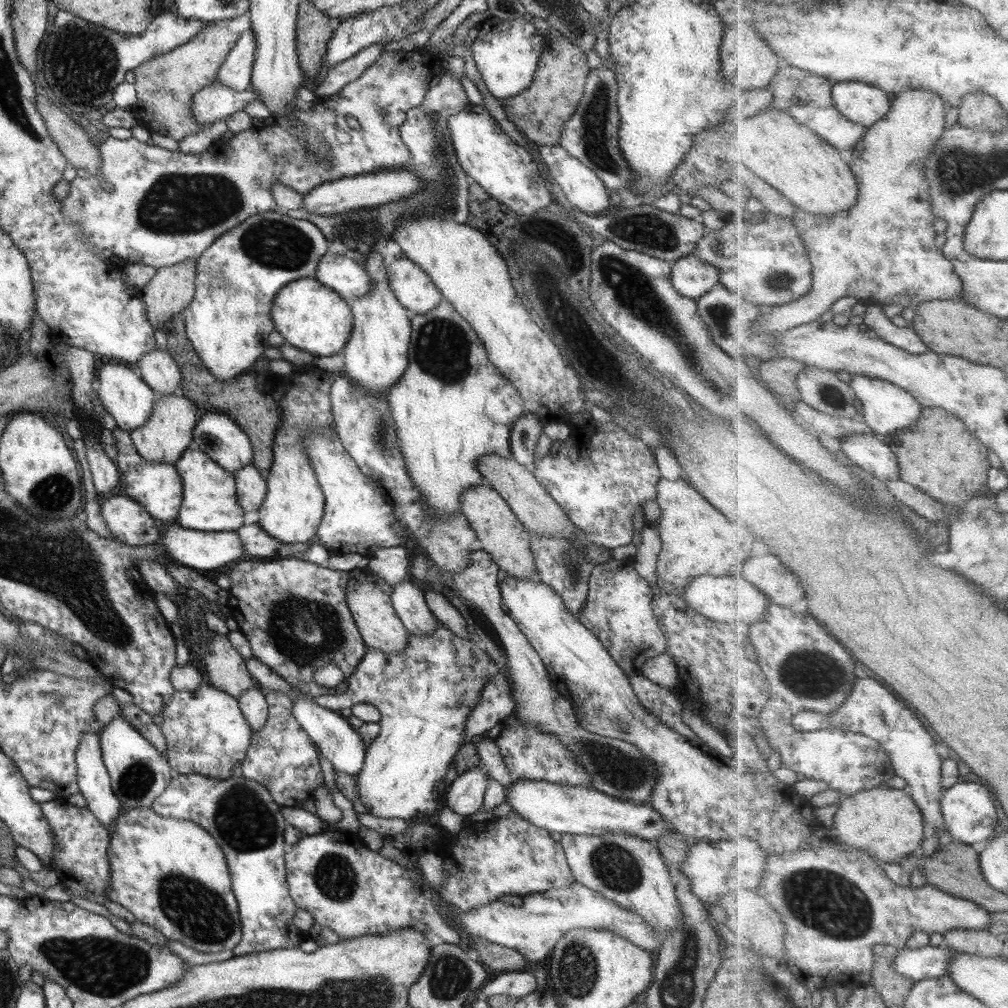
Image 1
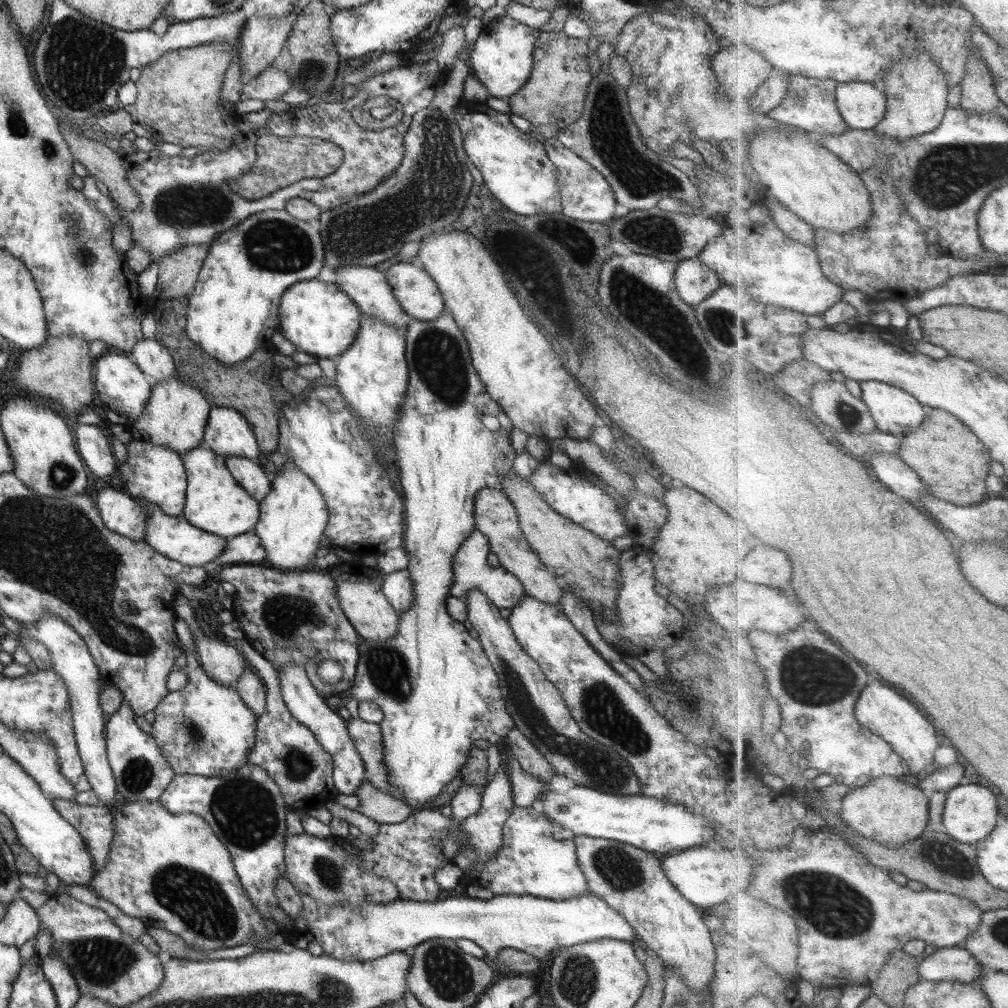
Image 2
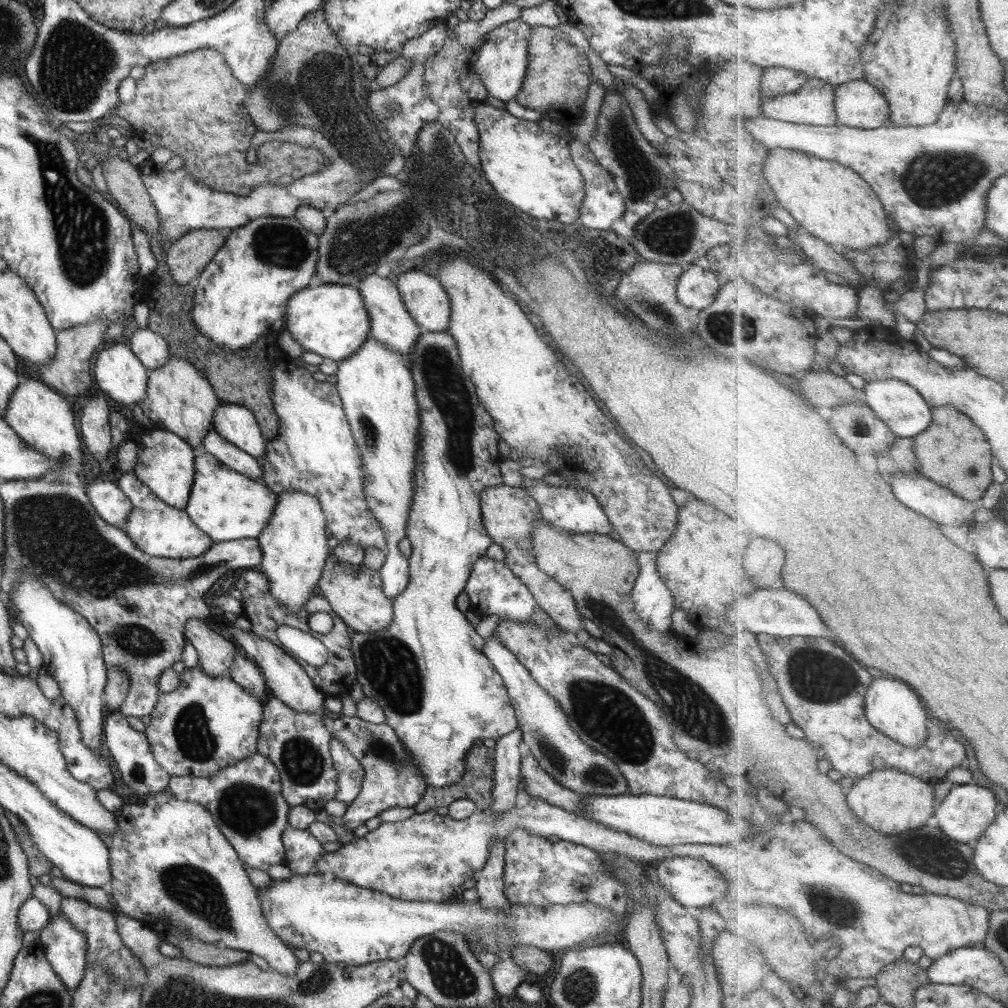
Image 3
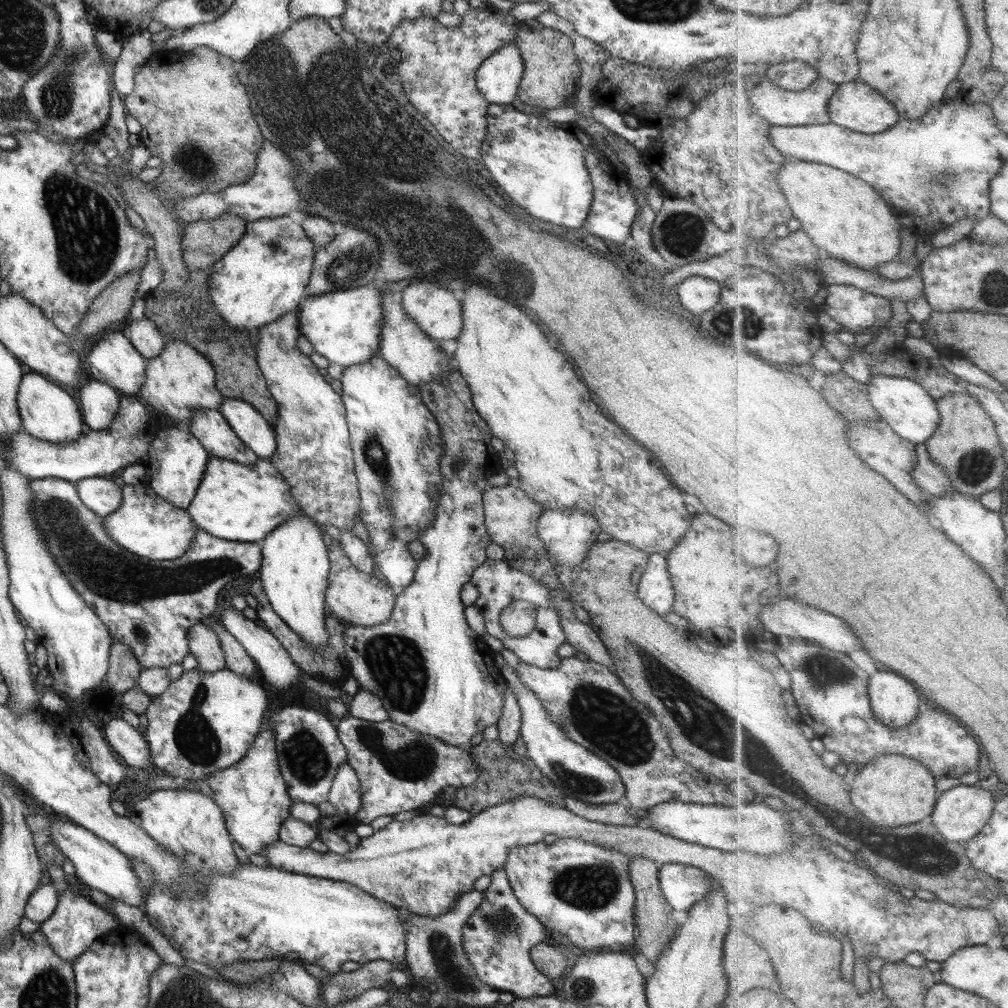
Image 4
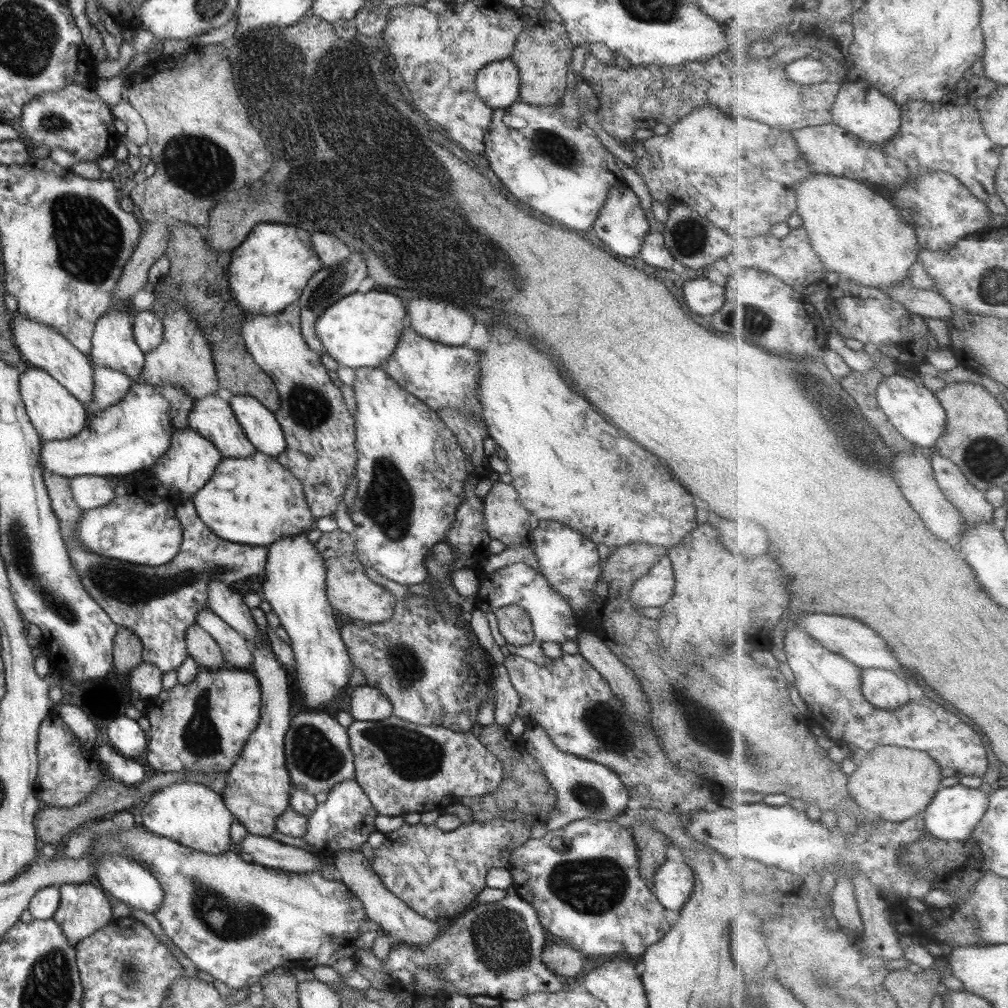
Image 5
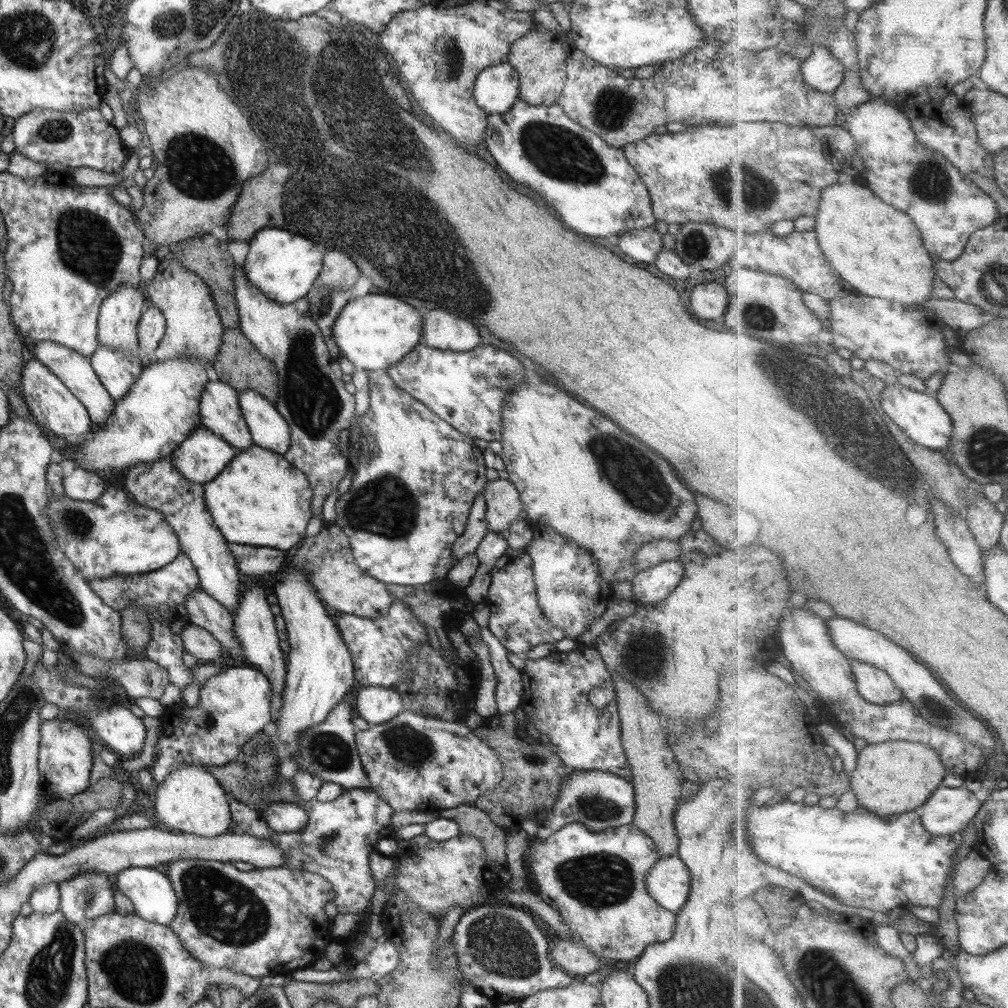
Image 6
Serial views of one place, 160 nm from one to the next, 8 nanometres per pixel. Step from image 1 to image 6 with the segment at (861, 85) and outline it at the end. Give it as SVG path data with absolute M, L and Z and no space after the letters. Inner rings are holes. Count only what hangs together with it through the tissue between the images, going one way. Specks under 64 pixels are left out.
M874 97L864 104L839 111L838 125L847 128L857 140L860 154L865 158L867 171L860 180L866 183L884 202L905 210L921 227L926 248L938 258L955 261L967 249L978 230L992 226L1001 216L998 200L984 190L972 176L964 174L943 152L924 146L914 130L913 120L904 114L896 102L887 97Z

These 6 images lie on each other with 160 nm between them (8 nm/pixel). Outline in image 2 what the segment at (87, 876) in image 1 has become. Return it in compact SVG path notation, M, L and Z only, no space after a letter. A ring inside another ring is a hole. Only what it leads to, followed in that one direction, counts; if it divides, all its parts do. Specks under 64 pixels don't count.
M53 799L54 808L80 833L90 853L95 870L102 870L114 838L114 820L105 805L80 805L74 801Z

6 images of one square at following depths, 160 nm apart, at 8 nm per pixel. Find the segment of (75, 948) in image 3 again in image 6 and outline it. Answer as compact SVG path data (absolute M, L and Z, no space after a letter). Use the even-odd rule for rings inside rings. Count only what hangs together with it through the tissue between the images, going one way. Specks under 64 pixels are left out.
M80 873L59 885L60 909L72 925L115 911L115 880L98 873Z

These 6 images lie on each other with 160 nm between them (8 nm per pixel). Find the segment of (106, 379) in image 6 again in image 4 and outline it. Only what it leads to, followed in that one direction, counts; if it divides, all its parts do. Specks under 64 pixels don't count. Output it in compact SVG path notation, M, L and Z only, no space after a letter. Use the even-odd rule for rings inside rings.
M92 379L80 386L80 410L90 431L106 430L114 421L121 394L109 384Z

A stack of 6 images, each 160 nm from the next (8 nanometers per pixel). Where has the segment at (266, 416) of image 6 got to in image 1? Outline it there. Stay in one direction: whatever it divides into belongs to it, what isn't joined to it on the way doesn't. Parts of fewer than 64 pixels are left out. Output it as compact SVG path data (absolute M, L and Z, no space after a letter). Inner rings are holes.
M219 412L204 414L194 428L191 447L201 450L234 475L236 471L253 465L253 452L250 438L228 415Z

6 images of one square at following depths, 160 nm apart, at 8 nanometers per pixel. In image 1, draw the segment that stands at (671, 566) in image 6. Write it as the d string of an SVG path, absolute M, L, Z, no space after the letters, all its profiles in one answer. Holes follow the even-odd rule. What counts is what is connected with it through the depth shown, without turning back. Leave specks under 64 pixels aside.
M632 557L594 567L589 576L589 591L585 605L577 612L579 621L589 628L600 642L610 649L609 653L628 675L639 672L648 658L660 656L665 652L667 642L652 610L654 592L633 567Z

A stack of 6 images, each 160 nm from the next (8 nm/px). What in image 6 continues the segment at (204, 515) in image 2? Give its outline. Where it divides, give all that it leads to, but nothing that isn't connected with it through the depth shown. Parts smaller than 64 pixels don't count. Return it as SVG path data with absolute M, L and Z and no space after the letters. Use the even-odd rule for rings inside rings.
M253 444L250 448L239 451L218 477L207 482L203 489L207 511L228 543L292 552L306 537L308 520L313 516L311 511L313 490L309 480L306 479L306 474L291 466L280 454Z

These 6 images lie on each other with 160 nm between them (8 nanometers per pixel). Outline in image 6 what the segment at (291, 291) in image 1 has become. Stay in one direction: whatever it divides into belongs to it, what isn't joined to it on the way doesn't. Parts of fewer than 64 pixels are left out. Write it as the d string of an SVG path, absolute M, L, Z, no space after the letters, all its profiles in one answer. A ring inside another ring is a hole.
M373 290L366 296L356 297L353 301L349 301L336 317L331 329L331 335L339 350L338 356L347 358L358 369L372 371L384 368L386 370L394 363L400 362L406 354L415 349L418 343L422 342L423 316L414 306L394 296L376 294Z

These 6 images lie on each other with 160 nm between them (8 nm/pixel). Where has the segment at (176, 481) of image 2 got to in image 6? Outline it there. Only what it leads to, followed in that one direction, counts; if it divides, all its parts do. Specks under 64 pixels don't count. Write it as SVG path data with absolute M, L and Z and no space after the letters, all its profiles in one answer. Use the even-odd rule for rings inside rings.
M200 426L169 456L184 479L205 485L217 478L236 454L238 450Z

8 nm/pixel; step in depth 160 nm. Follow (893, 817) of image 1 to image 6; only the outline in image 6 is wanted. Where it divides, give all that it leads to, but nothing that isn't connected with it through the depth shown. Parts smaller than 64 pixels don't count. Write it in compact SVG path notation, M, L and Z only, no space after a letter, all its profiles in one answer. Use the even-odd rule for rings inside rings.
M906 740L868 744L859 756L859 767L853 772L853 789L864 807L882 818L919 811L942 786L949 768L942 755L924 742Z

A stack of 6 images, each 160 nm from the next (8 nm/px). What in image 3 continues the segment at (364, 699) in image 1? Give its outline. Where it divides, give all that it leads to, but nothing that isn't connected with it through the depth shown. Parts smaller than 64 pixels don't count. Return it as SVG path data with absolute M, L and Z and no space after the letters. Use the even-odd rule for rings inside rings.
M422 330L414 343L412 352L407 356L409 369L411 370L415 382L415 396L420 407L420 444L416 454L416 470L413 478L413 495L410 512L406 523L406 539L412 547L412 554L407 558L409 562L409 581L402 594L393 598L393 621L390 626L376 633L351 633L351 651L357 666L357 682L362 686L364 696L374 699L378 706L382 707L385 714L385 723L394 729L398 740L403 747L411 754L417 769L421 775L426 777L427 786L449 787L451 784L458 783L461 776L465 774L465 756L467 752L475 745L474 740L484 740L493 738L497 740L505 734L510 734L513 730L519 728L515 715L514 707L510 704L510 697L507 688L503 683L500 674L495 670L494 665L484 656L483 648L485 639L476 633L475 628L466 619L465 613L458 610L455 605L457 596L464 590L468 577L475 560L486 554L488 546L493 543L490 536L486 534L481 517L481 492L491 486L498 486L503 483L500 472L502 458L499 454L499 444L502 442L496 430L490 414L486 412L478 402L476 396L475 384L465 374L461 367L459 350L454 337L448 331L430 332Z

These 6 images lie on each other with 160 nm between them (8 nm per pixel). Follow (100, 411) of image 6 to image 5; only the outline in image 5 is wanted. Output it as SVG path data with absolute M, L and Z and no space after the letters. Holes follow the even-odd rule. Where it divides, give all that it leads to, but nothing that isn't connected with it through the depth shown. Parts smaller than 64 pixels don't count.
M20 313L12 314L10 325L14 344L23 360L29 367L38 368L47 372L55 378L62 386L66 387L70 394L79 402L86 403L88 407L94 407L94 368L87 354L78 350L65 336L62 336L52 326L31 321L23 317Z

